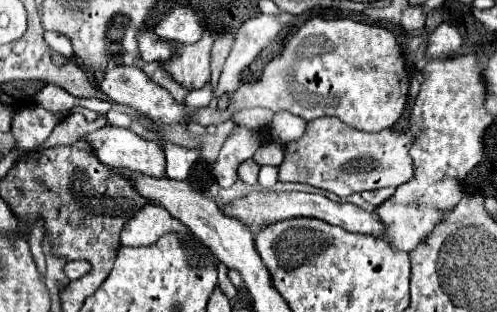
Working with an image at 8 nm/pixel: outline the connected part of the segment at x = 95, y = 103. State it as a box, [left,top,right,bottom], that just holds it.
[83,98,112,112]

